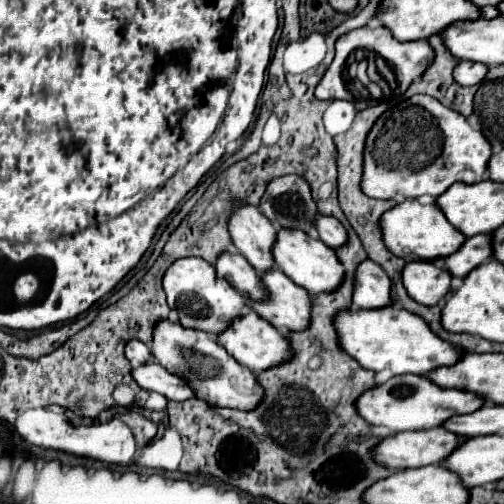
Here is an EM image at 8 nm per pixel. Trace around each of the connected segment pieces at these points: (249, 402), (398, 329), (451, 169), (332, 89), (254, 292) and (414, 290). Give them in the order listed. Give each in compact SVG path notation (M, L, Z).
M160 320L154 324L152 342L150 342L152 358L164 366L170 374L180 376L194 390L194 396L208 402L210 406L228 406L228 408L256 408L258 400L262 400L262 388L254 380L254 374L248 368L242 368L210 334L186 328L180 322Z
M384 306L374 310L340 310L334 316L334 330L338 336L340 348L350 354L362 368L378 372L378 370L392 370L392 374L426 374L430 368L438 368L438 364L454 364L460 352L438 340L428 324L402 308Z
M416 94L408 98L406 104L398 104L392 114L382 114L370 128L366 136L364 174L360 186L366 196L382 200L390 200L396 194L404 198L430 194L436 198L446 192L452 182L480 182L484 178L488 158L488 140L474 130L462 114L446 108L434 96Z
M382 26L356 28L336 40L336 56L316 86L316 98L352 100L354 104L360 104L360 108L398 100L410 82L422 76L426 66L430 66L432 56L432 48L426 40L398 42L390 36L390 30Z
M220 252L220 256L214 262L216 276L228 280L238 292L248 294L250 298L262 300L264 298L264 288L258 280L256 270L248 264L248 260L238 254L238 252Z
M408 262L402 272L402 282L408 296L424 306L438 304L450 290L450 274L432 262Z

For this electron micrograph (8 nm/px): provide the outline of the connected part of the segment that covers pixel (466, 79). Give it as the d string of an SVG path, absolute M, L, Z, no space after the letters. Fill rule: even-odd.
M460 60L454 68L454 80L460 86L474 86L480 80L484 80L486 76L486 64L478 64L478 62L470 62L470 60Z

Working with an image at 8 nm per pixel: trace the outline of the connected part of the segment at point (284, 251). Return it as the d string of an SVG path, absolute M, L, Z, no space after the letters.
M280 228L276 234L276 242L272 246L272 256L276 266L296 284L306 288L310 294L320 294L330 288L338 288L338 282L342 282L342 266L338 264L336 252L322 244L322 240L316 240L308 236L306 232L300 232L296 228Z

